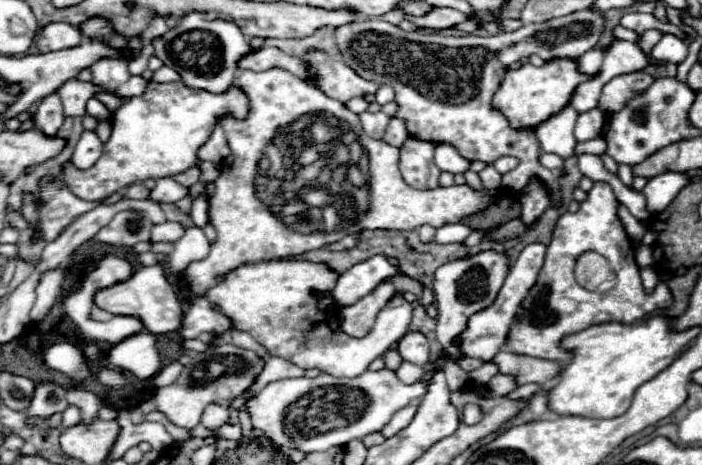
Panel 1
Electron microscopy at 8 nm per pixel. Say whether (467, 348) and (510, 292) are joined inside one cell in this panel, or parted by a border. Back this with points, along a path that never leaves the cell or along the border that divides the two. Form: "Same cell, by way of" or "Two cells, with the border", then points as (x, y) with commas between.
Same cell, by way of (496, 340), (511, 302)

